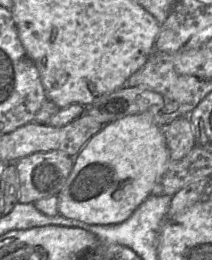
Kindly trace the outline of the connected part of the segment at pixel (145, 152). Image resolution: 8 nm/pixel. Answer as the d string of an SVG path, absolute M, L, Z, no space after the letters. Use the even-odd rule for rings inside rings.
M136 114L108 123L74 158L73 169L57 194L59 214L89 225L122 223L151 195L169 160L163 128L150 117Z

